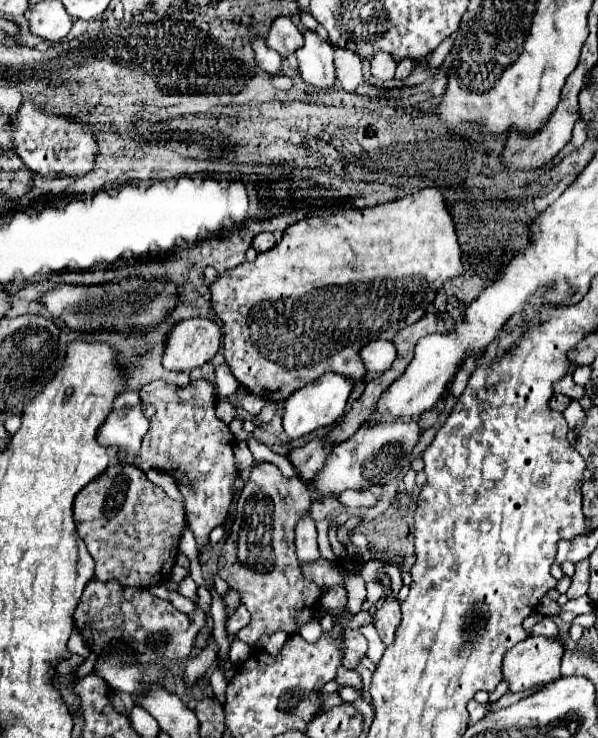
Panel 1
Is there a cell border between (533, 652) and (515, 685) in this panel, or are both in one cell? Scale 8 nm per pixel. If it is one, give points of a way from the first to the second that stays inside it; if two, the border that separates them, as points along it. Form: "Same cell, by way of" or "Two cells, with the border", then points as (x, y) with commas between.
Same cell, by way of (526, 668)

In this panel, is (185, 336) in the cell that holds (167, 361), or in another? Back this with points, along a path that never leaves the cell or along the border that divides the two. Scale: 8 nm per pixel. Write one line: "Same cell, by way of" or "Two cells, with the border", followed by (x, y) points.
Same cell, by way of (176, 349)

